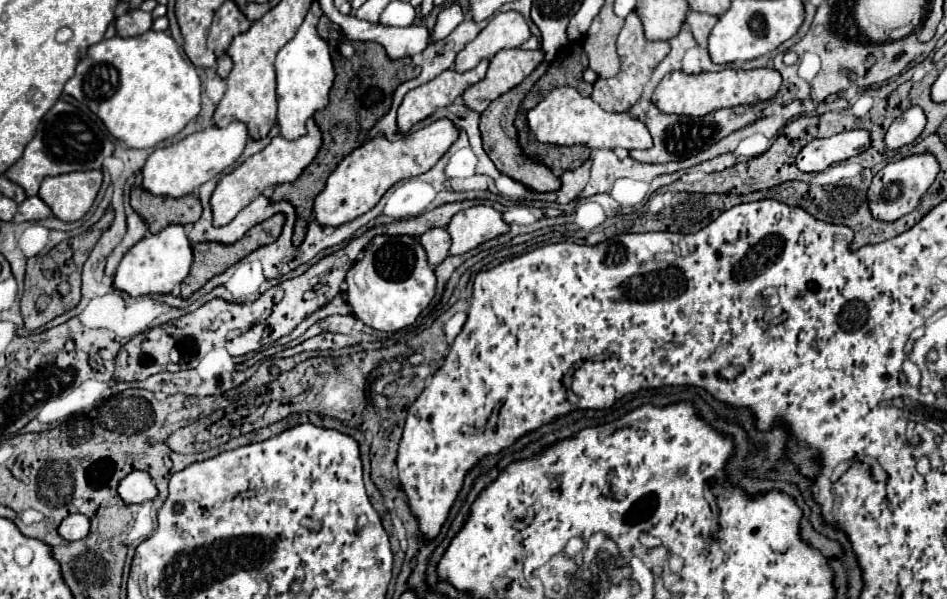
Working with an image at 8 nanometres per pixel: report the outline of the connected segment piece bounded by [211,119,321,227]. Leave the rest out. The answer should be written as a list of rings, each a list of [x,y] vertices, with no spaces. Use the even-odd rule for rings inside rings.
[[[313,119],[307,121],[307,135],[303,135],[299,139],[289,141],[281,135],[273,137],[271,143],[263,151],[251,155],[245,163],[241,163],[231,173],[223,175],[223,179],[217,183],[217,187],[211,195],[213,225],[221,227],[221,225],[231,223],[235,219],[235,215],[241,209],[245,209],[253,199],[257,199],[265,189],[281,185],[281,183],[293,183],[301,175],[301,171],[313,161],[319,147],[321,147],[321,131],[319,131],[319,127],[315,125]]]

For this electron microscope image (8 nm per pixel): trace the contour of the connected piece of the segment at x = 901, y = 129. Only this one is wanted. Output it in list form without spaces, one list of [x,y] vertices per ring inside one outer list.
[[[909,107],[901,117],[895,119],[895,123],[889,127],[885,135],[885,145],[887,149],[899,149],[903,145],[913,143],[921,131],[925,129],[927,117],[921,107]]]

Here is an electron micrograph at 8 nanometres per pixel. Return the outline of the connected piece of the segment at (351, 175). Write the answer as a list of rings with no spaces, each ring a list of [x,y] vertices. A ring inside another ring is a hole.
[[[439,119],[423,129],[411,131],[397,141],[387,141],[383,135],[377,135],[371,141],[365,141],[351,155],[347,155],[337,169],[327,177],[325,189],[315,197],[313,215],[321,227],[339,227],[349,223],[369,209],[373,209],[383,193],[401,179],[409,179],[429,171],[441,155],[455,143],[459,129],[449,119]]]

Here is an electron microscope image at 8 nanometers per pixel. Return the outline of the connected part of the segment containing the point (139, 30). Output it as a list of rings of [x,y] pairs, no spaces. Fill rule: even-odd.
[[[133,9],[121,17],[117,17],[115,21],[115,29],[119,37],[137,37],[143,35],[145,31],[149,31],[153,25],[153,17],[151,13],[145,13],[141,9]]]

